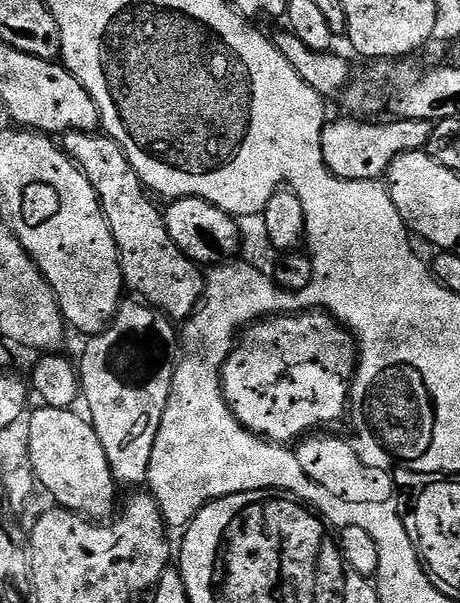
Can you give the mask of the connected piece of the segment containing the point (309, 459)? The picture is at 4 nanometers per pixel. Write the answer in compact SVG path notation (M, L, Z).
M311 434L306 438L300 439L297 444L297 455L301 462L301 470L304 476L308 476L313 482L317 482L319 488L333 494L336 501L365 503L390 501L397 492L396 477L391 477L387 470L379 466L372 466L362 455L355 453L355 448L351 444L346 444L339 436L319 436L323 434Z

